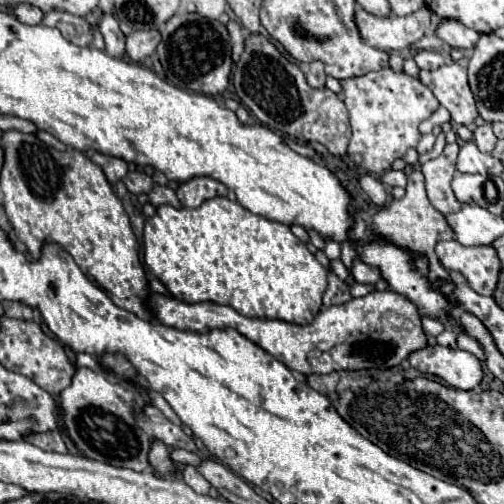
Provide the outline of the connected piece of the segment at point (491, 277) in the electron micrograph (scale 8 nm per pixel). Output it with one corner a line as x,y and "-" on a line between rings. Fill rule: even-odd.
451,239
441,241
435,251
445,269
461,273
467,285
479,295
493,297
501,273
501,261
493,247
465,247

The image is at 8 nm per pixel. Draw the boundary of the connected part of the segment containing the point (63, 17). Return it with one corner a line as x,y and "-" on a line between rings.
49,11
43,15
43,25
59,29
65,39
69,39
71,43
81,45
81,47
91,45
91,41
93,41
93,27
83,17
75,17
71,13

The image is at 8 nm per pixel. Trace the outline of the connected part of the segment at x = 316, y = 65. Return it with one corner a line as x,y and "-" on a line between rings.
313,61
309,65
309,73
307,73
307,83
315,89
325,87
325,71
323,71
323,63
321,61

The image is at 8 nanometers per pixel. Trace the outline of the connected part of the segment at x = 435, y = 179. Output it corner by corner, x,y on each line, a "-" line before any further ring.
447,143
443,153
437,159
431,159
421,165
421,171
425,175
427,197
429,197
431,205
445,215
459,211
459,207
463,205
455,199
455,193
451,189
457,155
459,155
459,145

